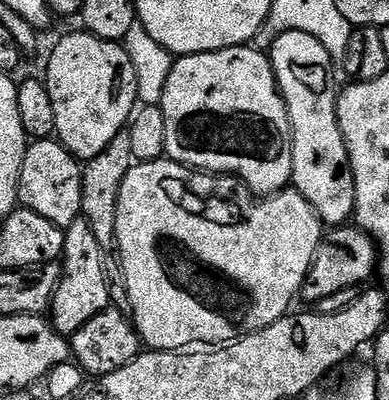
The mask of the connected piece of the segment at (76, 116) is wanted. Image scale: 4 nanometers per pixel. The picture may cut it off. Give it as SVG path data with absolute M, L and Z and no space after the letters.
M84 29L63 36L54 45L53 52L49 55L49 64L45 67L43 81L47 85L47 93L51 93L51 101L55 104L56 138L79 161L99 157L99 153L103 153L103 149L107 149L107 145L111 145L111 141L115 141L115 137L126 130L139 103L135 65L131 65L131 57L127 57L124 46L112 39L95 37Z

